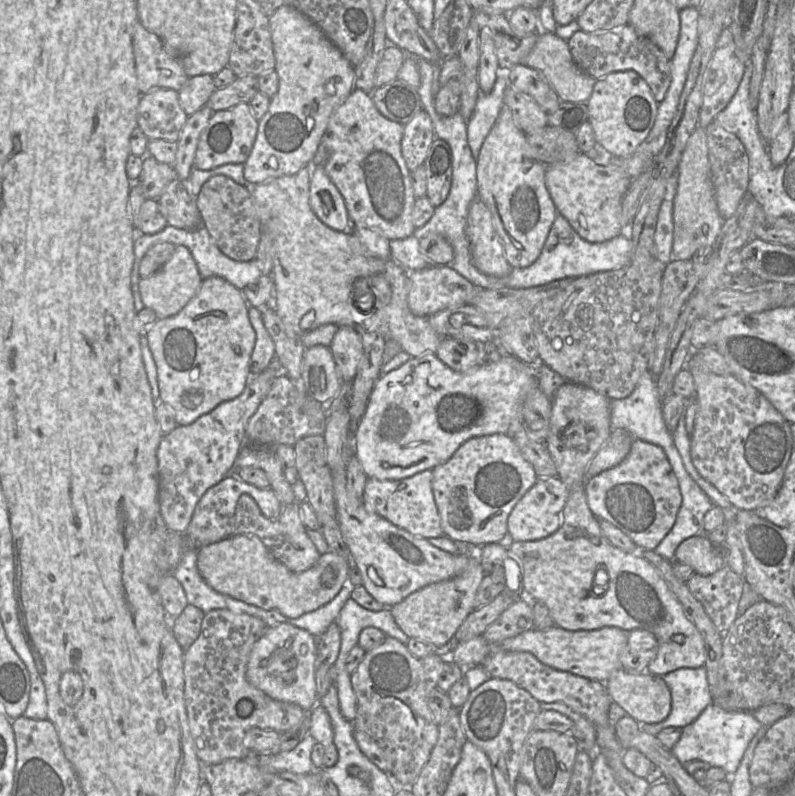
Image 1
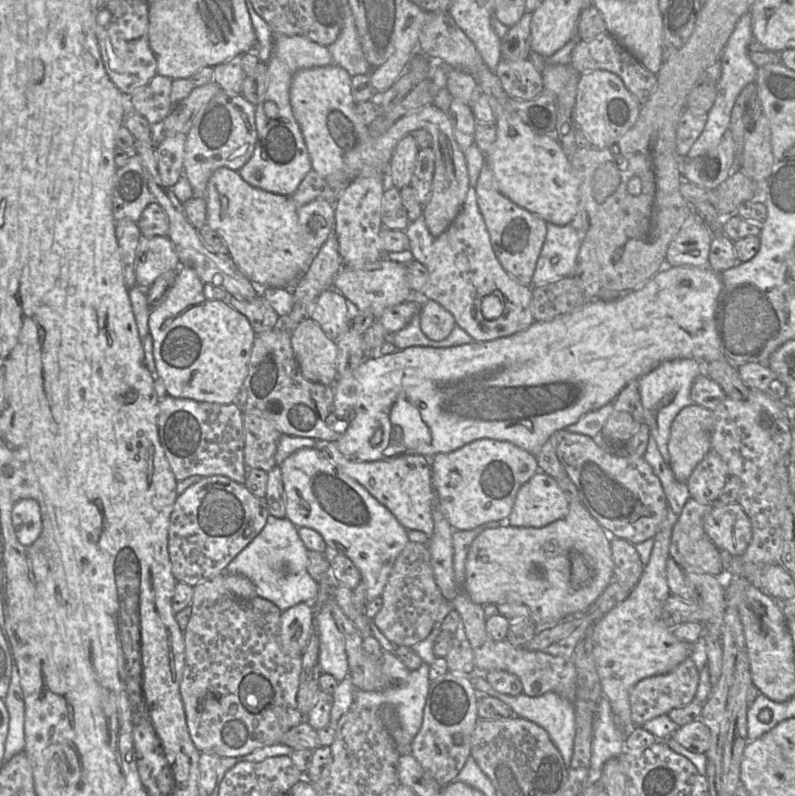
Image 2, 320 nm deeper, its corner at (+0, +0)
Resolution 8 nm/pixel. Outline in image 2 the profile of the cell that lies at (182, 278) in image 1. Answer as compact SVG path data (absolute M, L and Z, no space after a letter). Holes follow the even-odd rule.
M141 235L136 249L137 285L149 289L167 271L178 271L180 260L167 236L145 237Z

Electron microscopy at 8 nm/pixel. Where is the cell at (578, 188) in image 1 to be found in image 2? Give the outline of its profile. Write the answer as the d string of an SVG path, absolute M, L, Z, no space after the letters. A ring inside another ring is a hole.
M489 68L475 77L480 92L484 93L496 114L497 138L486 153L486 165L491 169L497 189L518 206L536 214L547 223L558 226L570 224L578 211L579 181L568 160L568 155L554 137L541 136L532 131L511 107L510 96L502 88L500 79Z

